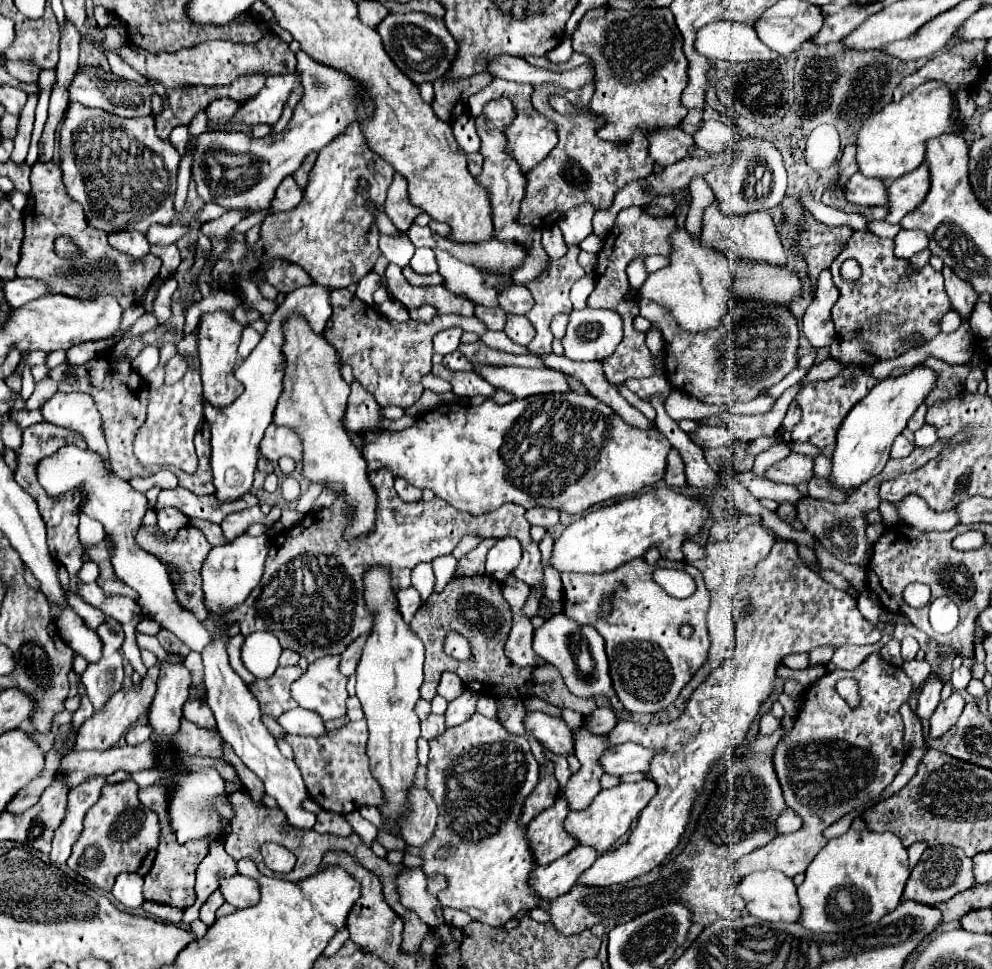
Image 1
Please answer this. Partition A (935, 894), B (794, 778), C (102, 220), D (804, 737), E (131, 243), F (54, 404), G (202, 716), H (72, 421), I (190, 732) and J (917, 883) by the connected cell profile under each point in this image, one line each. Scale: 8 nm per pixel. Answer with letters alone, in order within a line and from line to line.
A J
B D
C
E
F H
G
I

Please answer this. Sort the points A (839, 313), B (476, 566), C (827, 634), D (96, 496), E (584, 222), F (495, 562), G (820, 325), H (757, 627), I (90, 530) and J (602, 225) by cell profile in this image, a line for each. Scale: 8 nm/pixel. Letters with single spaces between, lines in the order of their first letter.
A
B
C H
D
E
F
G
I
J

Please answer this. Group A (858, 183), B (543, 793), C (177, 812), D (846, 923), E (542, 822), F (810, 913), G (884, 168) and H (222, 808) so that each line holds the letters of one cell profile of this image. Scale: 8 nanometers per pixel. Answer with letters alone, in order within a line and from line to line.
A
B
C H
D F
E
G

